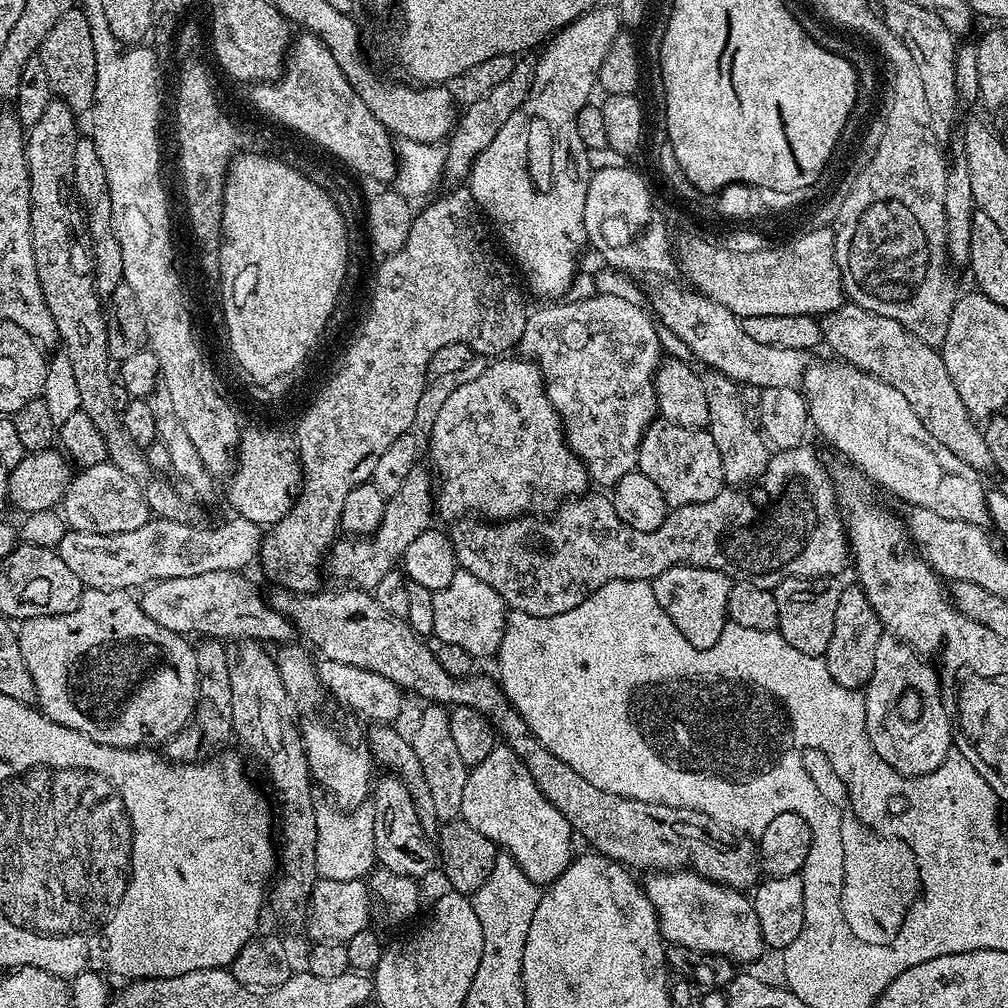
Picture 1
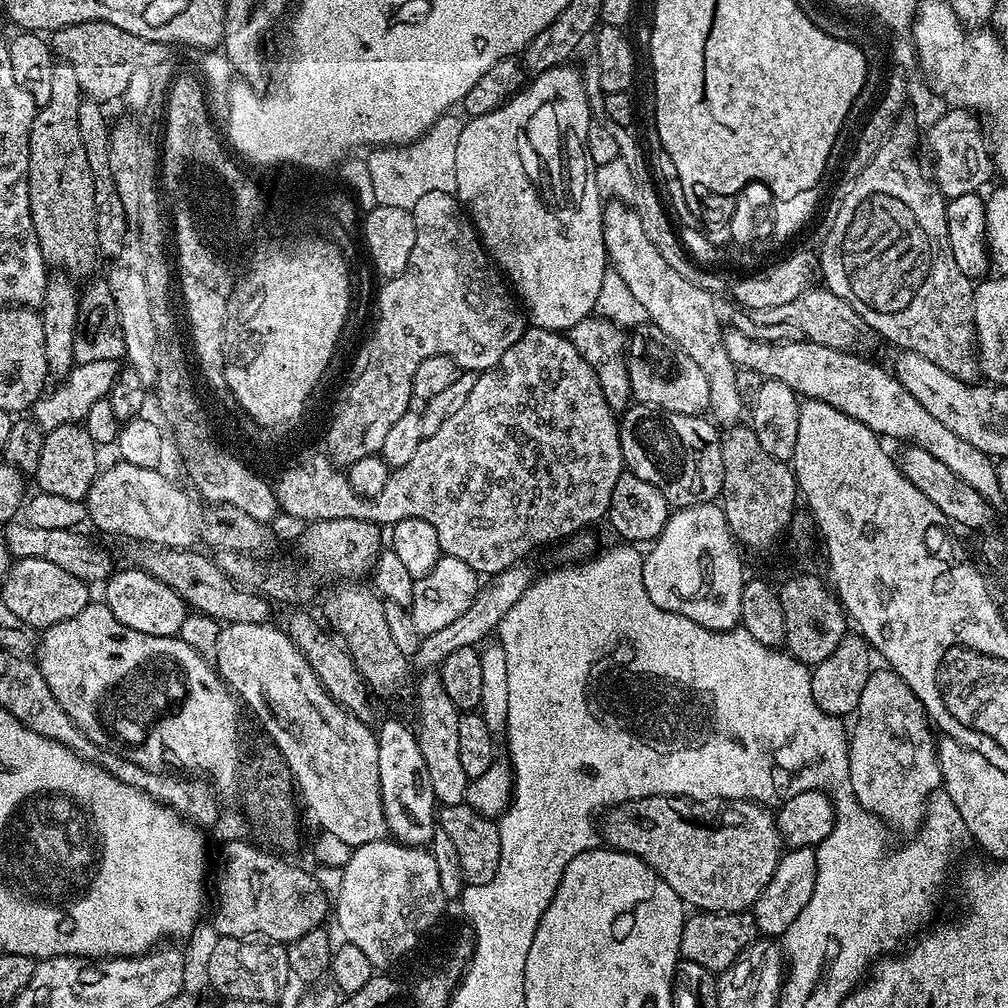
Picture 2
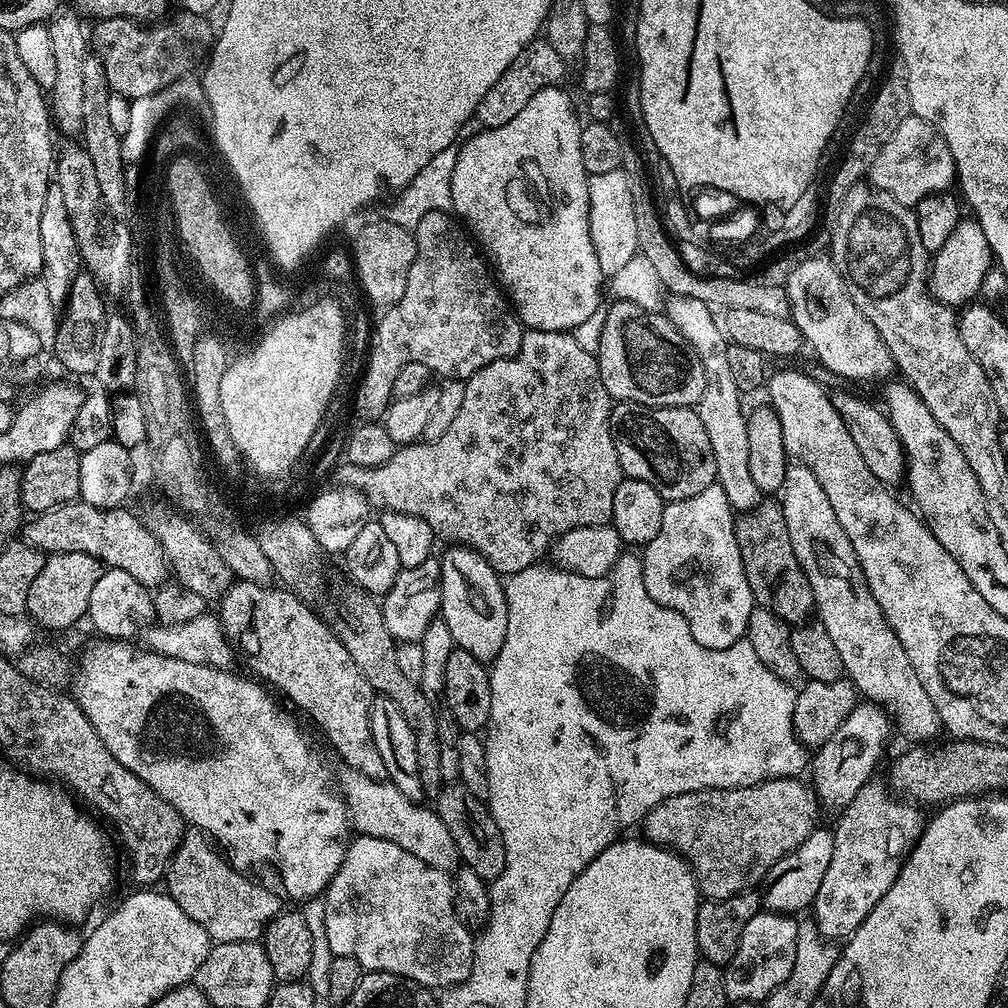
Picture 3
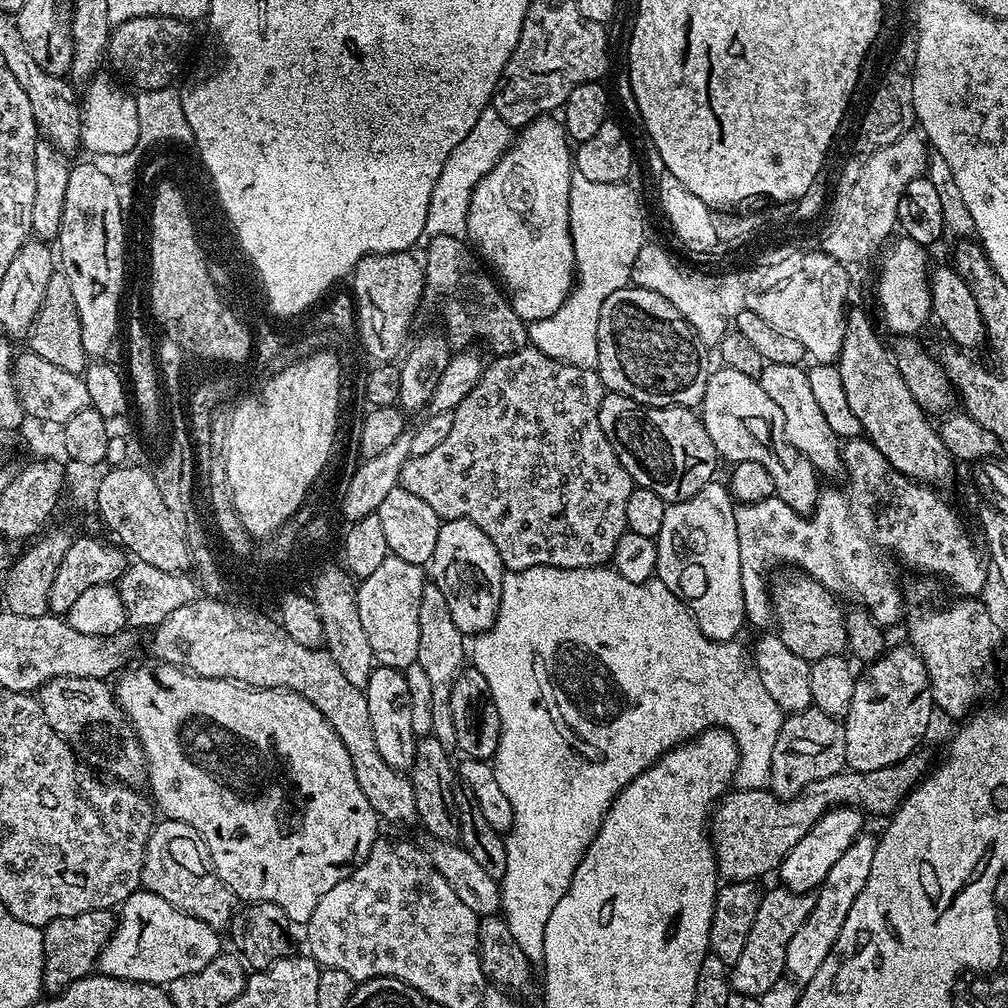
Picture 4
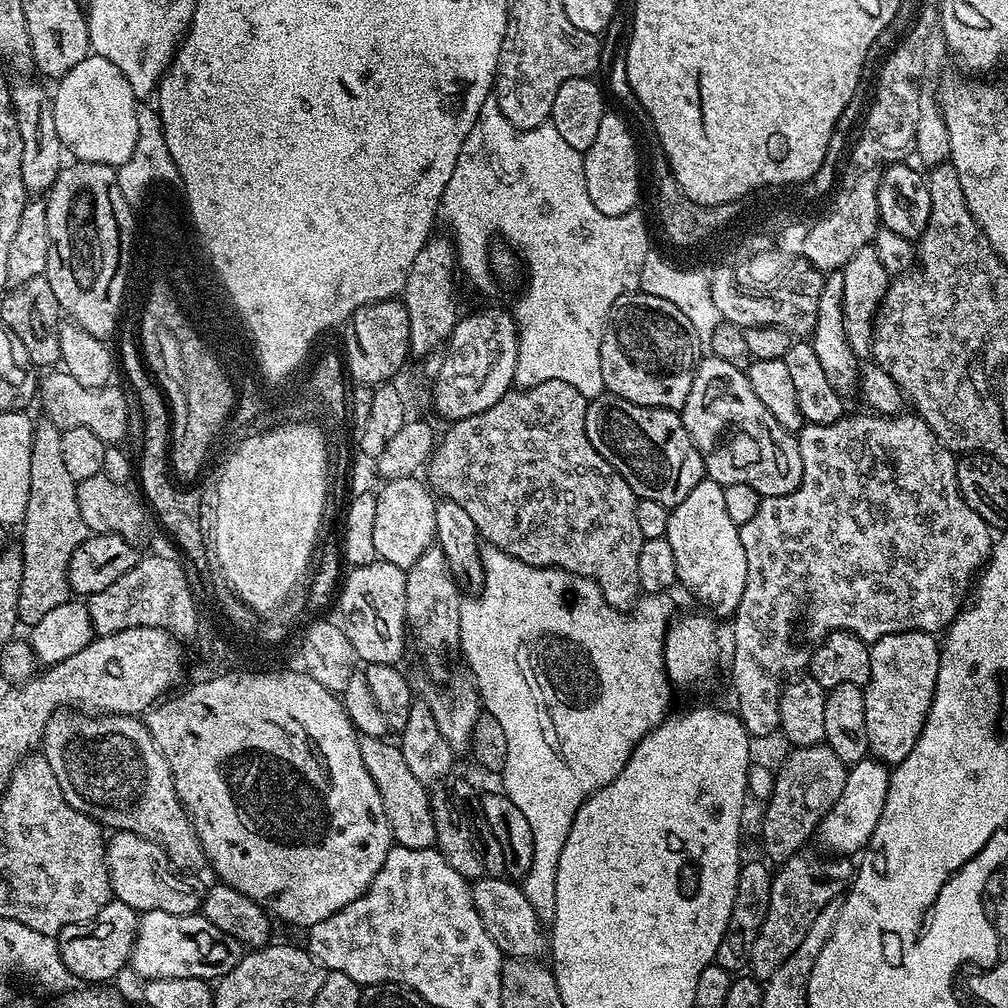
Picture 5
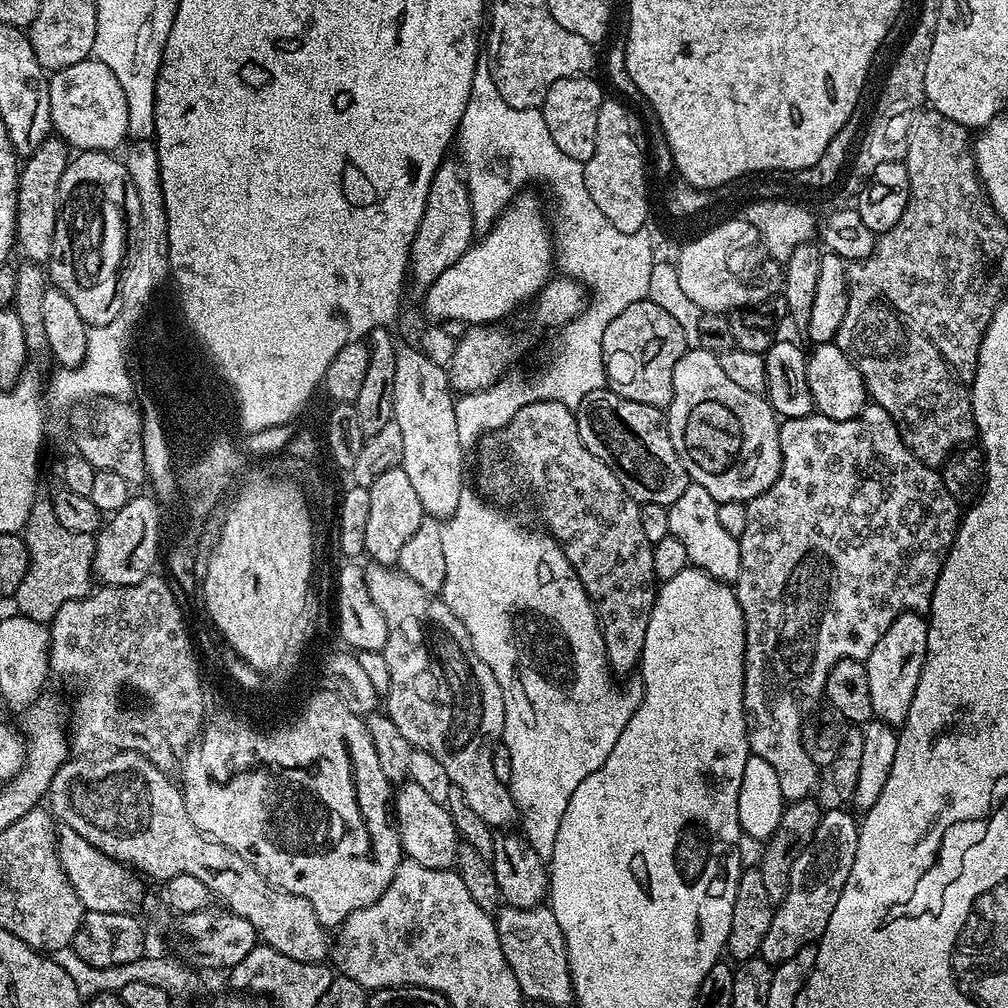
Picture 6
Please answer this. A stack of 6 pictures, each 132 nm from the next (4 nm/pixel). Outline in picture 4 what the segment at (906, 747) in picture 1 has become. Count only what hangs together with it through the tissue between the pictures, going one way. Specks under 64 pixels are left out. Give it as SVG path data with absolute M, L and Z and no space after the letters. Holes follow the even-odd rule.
M868 835L857 836L850 850L846 850L846 854L842 854L842 858L834 862L830 874L826 874L826 878L814 893L816 901L806 922L798 926L794 938L790 938L790 946L786 946L784 971L797 985L808 984L810 978L818 974L818 966L826 962L826 954L830 954L834 942L838 942L838 934L842 934L842 922L846 922L846 914L850 914L854 898L862 894L862 886L866 886L866 878L870 878L870 865L874 862L877 837Z

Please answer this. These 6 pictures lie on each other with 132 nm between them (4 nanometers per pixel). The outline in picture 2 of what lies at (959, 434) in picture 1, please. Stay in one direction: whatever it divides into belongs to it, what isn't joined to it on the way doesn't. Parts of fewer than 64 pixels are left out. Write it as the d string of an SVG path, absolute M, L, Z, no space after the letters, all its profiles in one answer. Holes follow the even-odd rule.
M813 286L808 291L798 294L794 302L786 302L783 306L770 306L766 310L751 310L750 314L754 322L762 326L778 326L779 324L798 326L803 339L813 340L831 348L855 349L855 344L863 338L864 332L866 333L863 318L847 302L823 286Z

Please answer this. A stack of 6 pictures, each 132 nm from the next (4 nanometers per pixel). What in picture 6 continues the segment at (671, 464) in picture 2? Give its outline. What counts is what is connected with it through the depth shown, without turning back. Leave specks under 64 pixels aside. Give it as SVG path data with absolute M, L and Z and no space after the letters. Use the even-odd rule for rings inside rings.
M604 386L593 387L590 394L579 397L578 403L574 411L586 450L614 470L618 482L622 482L637 504L670 505L682 495L690 481L674 450L674 442L670 442L668 422L661 409L630 402Z

